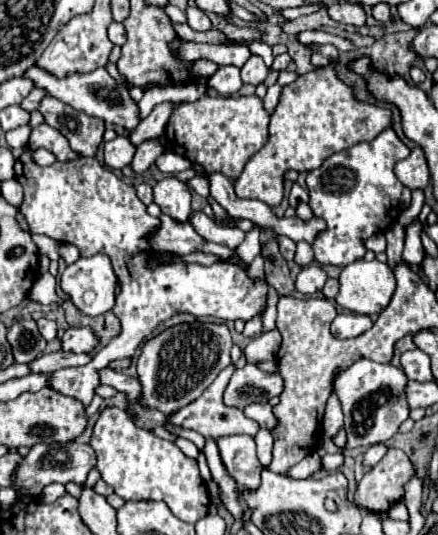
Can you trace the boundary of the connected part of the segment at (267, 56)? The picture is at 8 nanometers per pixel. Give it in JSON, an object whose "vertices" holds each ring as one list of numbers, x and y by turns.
{"vertices":[[250,42,250,44,248,44,248,48,252,50,252,54,256,54,256,56,264,58,264,62,266,62,268,68,271,69,274,56,271,47,268,46,268,44,264,44,264,42]]}

